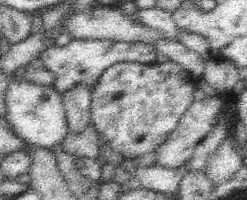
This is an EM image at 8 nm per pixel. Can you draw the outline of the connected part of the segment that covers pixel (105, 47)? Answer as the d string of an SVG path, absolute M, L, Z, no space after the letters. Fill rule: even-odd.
M87 39L85 41L71 40L65 47L53 47L51 45L51 47L40 53L39 58L43 63L43 67L53 74L54 88L62 94L71 89L76 83L83 83L91 89L105 69L120 61L155 64L157 63L155 62L157 54L158 51L153 46L144 43Z

